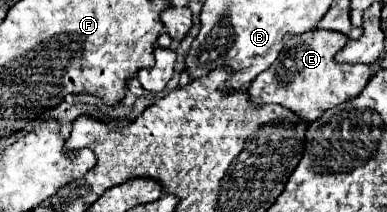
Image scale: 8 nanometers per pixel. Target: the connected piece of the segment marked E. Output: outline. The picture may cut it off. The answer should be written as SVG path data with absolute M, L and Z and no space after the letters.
M310 30L286 40L276 62L258 74L248 86L252 104L280 104L306 122L314 122L326 110L356 98L370 80L370 66L366 64L336 64L334 54L344 48L348 38L330 30Z

